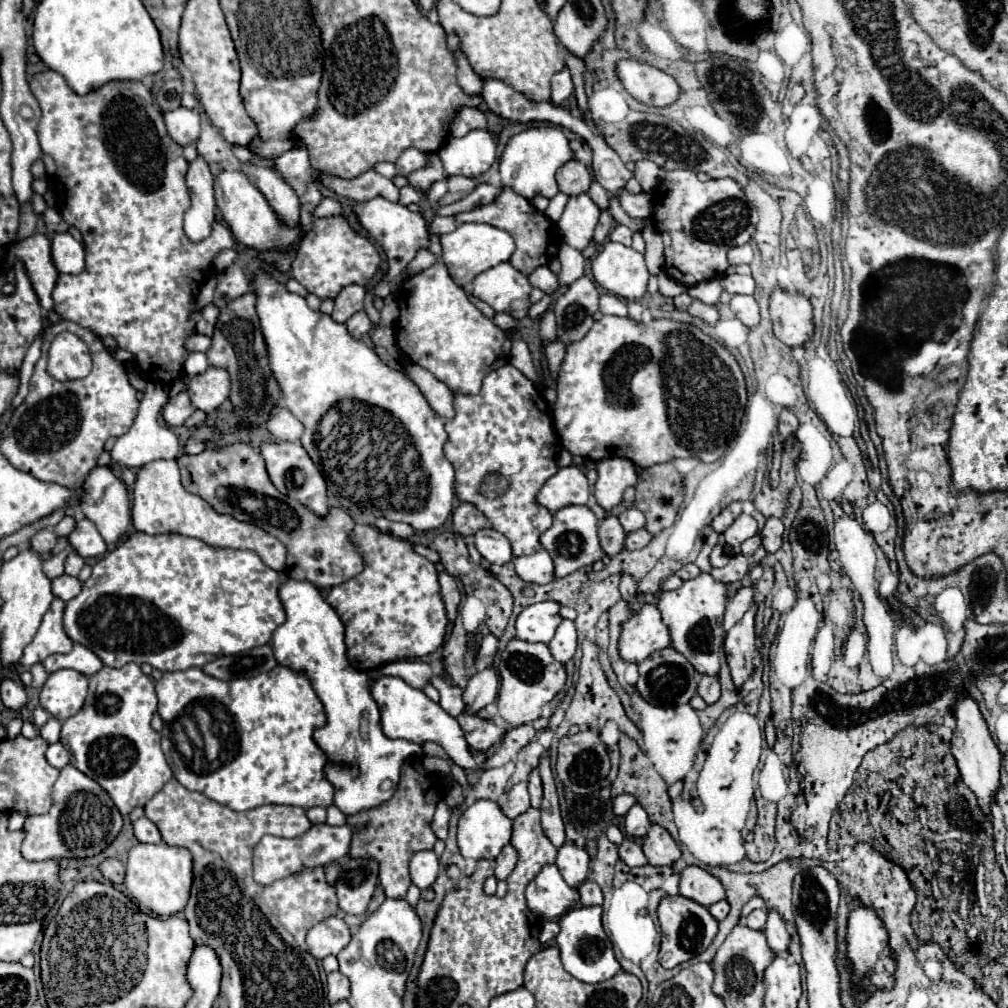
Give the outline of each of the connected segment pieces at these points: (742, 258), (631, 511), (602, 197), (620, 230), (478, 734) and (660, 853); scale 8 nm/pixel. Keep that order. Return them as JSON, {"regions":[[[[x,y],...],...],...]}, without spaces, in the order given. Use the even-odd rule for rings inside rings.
{"regions":[[[[750,245],[732,247],[732,251],[728,251],[728,261],[730,263],[750,263],[752,261],[752,247]]],[[[636,507],[624,509],[624,511],[618,515],[618,519],[620,519],[620,525],[624,527],[626,533],[634,533],[634,531],[638,531],[638,529],[644,527],[644,513],[638,511]]],[[[594,181],[592,187],[588,189],[588,195],[590,195],[590,199],[598,205],[598,209],[608,209],[610,197],[608,197],[608,193],[604,191],[604,187],[600,187],[596,181]]],[[[616,225],[614,231],[610,233],[610,239],[618,241],[618,243],[624,243],[624,245],[630,245],[632,243],[632,231],[626,225]]],[[[462,713],[456,719],[458,719],[458,723],[466,735],[466,741],[470,743],[468,747],[474,751],[488,751],[506,733],[504,725],[496,725],[488,719],[480,719],[478,715]]],[[[652,825],[650,827],[648,835],[644,837],[642,847],[644,847],[644,855],[646,855],[648,863],[656,865],[656,867],[672,865],[674,861],[680,859],[680,847],[678,847],[678,843],[660,825]]]]}

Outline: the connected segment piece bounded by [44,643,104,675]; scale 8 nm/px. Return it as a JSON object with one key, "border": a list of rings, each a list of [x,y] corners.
{"border":[[[74,643],[74,649],[70,653],[64,655],[50,655],[44,661],[44,667],[48,673],[54,673],[58,669],[76,669],[84,675],[92,675],[96,673],[104,663],[100,661],[100,657],[96,653],[92,653],[88,647]]]}

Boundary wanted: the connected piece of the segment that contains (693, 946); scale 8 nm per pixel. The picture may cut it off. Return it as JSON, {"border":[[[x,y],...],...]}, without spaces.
{"border":[[[666,895],[658,905],[658,921],[662,927],[662,943],[660,943],[660,965],[672,969],[696,955],[700,955],[718,933],[718,921],[710,915],[708,907],[682,897],[682,895]]]}

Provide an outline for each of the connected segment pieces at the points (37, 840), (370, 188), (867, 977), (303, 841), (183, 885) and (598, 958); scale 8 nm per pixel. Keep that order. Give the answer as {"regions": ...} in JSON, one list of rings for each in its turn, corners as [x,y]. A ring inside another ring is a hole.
{"regions":[[[[74,765],[60,769],[60,777],[54,783],[52,807],[44,815],[32,815],[26,819],[26,839],[22,843],[22,855],[28,861],[64,859],[64,857],[90,857],[106,849],[122,829],[122,815],[112,803],[110,795],[88,775]]],[[[366,171],[364,175],[352,179],[352,181],[346,181],[346,179],[340,179],[340,177],[334,177],[334,175],[320,175],[320,181],[336,191],[338,195],[342,197],[348,197],[348,199],[354,199],[358,203],[364,203],[364,201],[370,201],[374,197],[384,197],[388,201],[398,201],[398,189],[396,185],[378,175],[376,171]]],[[[856,905],[848,915],[846,961],[848,961],[848,969],[852,973],[852,995],[854,995],[856,1005],[862,1005],[868,999],[868,995],[878,989],[888,991],[894,987],[896,959],[890,955],[888,929],[870,905]]],[[[328,823],[322,825],[312,825],[306,833],[292,837],[292,839],[282,839],[274,835],[264,835],[260,843],[254,847],[254,881],[260,885],[272,885],[278,879],[290,877],[298,871],[304,869],[314,869],[314,867],[326,867],[340,857],[348,855],[348,847],[352,841],[352,829],[348,825],[342,827],[332,827]]],[[[138,843],[130,849],[128,855],[128,867],[126,867],[126,879],[124,885],[128,893],[146,909],[150,909],[156,915],[170,917],[180,911],[184,911],[190,887],[192,887],[192,853],[184,847],[172,847],[166,843],[160,845],[146,845]]],[[[594,905],[594,907],[574,907],[558,919],[560,933],[556,935],[556,943],[560,949],[562,965],[572,977],[576,977],[582,983],[602,983],[606,979],[612,979],[622,969],[614,955],[612,941],[608,939],[602,927],[600,915],[602,907]]]]}

